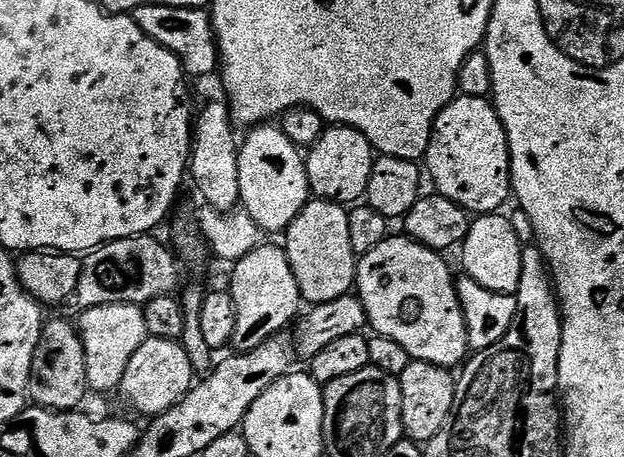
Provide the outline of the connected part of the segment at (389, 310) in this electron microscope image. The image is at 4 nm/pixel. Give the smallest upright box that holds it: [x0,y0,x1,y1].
[356,236,470,368]

